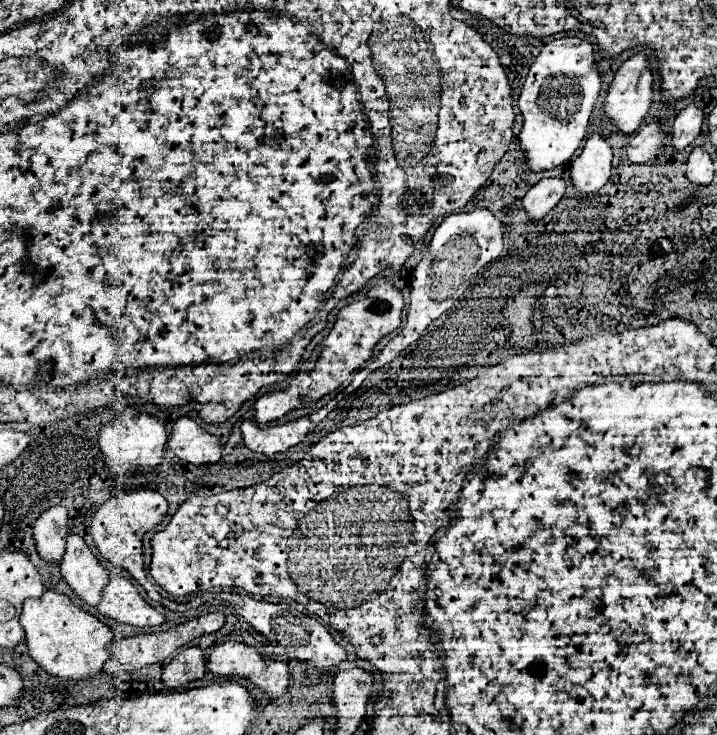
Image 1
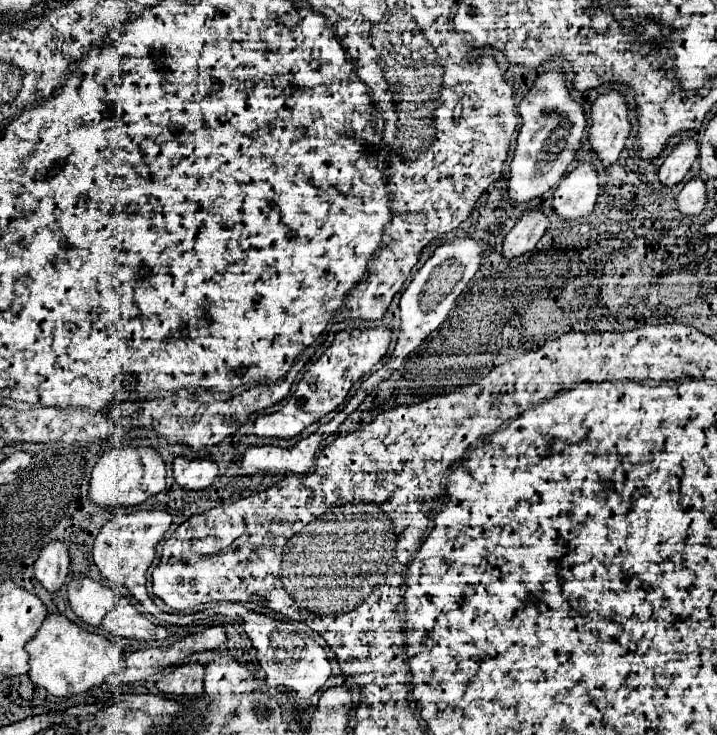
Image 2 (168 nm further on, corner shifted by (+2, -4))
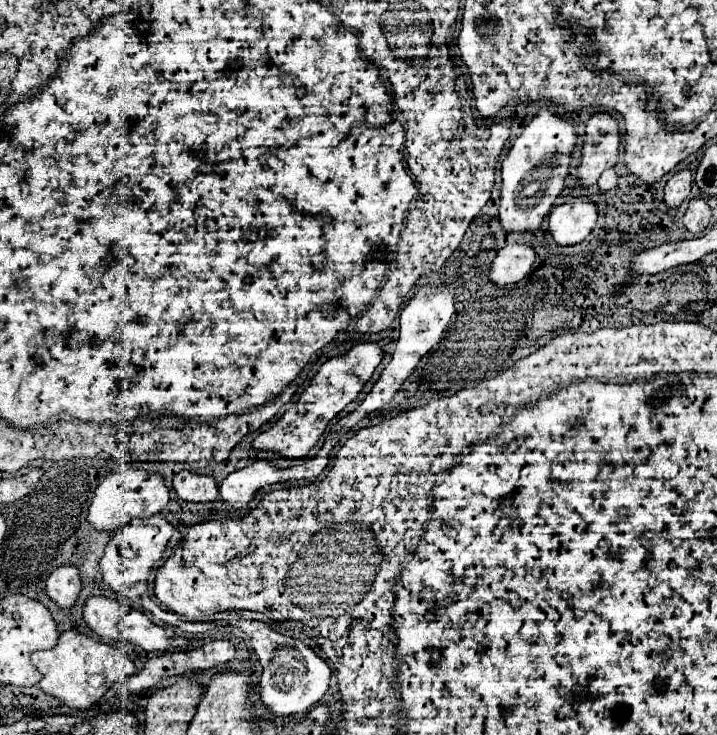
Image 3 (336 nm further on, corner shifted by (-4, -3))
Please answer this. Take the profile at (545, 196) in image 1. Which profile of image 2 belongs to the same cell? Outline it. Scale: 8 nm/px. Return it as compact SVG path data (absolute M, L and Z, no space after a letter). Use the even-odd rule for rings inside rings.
M528 209L524 211L512 231L504 237L504 257L514 259L526 251L532 251L544 231L548 229L550 221L548 215L540 209Z

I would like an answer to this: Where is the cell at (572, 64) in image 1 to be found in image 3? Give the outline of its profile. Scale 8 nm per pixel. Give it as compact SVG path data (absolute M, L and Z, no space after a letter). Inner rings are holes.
M546 108L532 118L524 132L512 144L508 156L502 160L500 212L498 220L506 232L536 232L542 220L550 214L554 200L564 188L570 168L570 150L574 148L574 124L568 118L558 118Z

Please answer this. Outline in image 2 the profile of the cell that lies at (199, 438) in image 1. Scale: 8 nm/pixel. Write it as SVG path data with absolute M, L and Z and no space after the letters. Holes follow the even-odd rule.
M178 455L172 463L174 477L184 489L206 489L218 477L218 465L212 459L192 459Z

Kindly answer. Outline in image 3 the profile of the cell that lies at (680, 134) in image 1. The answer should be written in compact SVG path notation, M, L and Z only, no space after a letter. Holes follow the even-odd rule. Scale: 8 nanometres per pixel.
M682 170L674 176L670 176L670 180L664 186L664 202L668 208L678 208L690 194L690 186L692 186L692 174L690 170Z

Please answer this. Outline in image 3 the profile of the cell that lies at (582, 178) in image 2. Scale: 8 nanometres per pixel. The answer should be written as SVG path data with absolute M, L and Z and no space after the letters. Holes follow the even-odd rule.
M570 198L550 214L550 234L558 246L574 246L588 238L596 224L596 206L588 198Z

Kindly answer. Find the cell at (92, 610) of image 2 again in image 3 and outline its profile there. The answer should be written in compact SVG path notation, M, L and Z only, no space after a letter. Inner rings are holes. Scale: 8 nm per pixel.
M104 596L88 598L84 604L84 620L92 632L96 632L104 640L120 642L124 640L120 632L120 620L128 614L130 608L122 606L120 602Z

